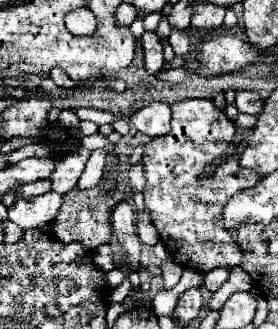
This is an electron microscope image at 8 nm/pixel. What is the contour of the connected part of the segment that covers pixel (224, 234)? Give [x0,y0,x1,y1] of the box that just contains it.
[145,100,261,272]

